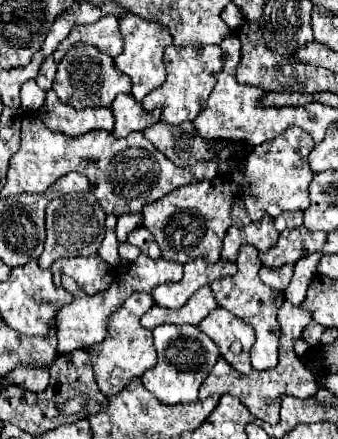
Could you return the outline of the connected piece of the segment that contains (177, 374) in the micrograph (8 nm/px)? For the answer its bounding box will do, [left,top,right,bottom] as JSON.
[142,324,220,404]

